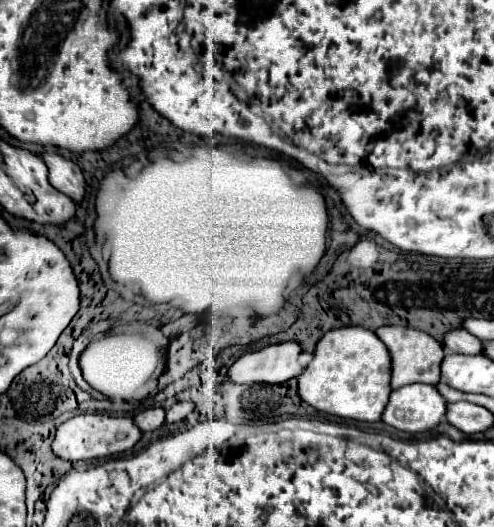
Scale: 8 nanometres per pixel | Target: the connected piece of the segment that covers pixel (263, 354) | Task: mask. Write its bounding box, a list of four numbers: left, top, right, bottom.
[228,342,302,384]

